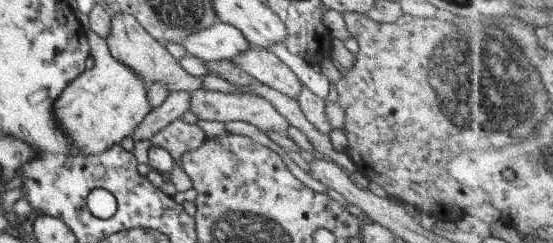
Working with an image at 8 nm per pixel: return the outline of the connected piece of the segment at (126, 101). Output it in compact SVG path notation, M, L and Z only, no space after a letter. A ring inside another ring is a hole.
M89 28L85 45L94 61L90 69L73 78L55 98L53 118L63 134L69 135L78 155L98 155L136 130L144 115L152 110L146 96L146 82L127 66L120 64L107 49L106 41Z

